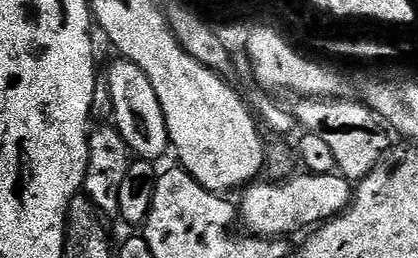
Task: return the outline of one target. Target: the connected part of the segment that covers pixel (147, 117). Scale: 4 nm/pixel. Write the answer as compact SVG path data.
M121 57L115 60L106 75L106 83L110 86L110 107L114 110L113 126L139 160L154 161L150 159L160 158L170 147L170 134L156 97L156 89L152 89L152 81L148 81L146 74L135 63Z

